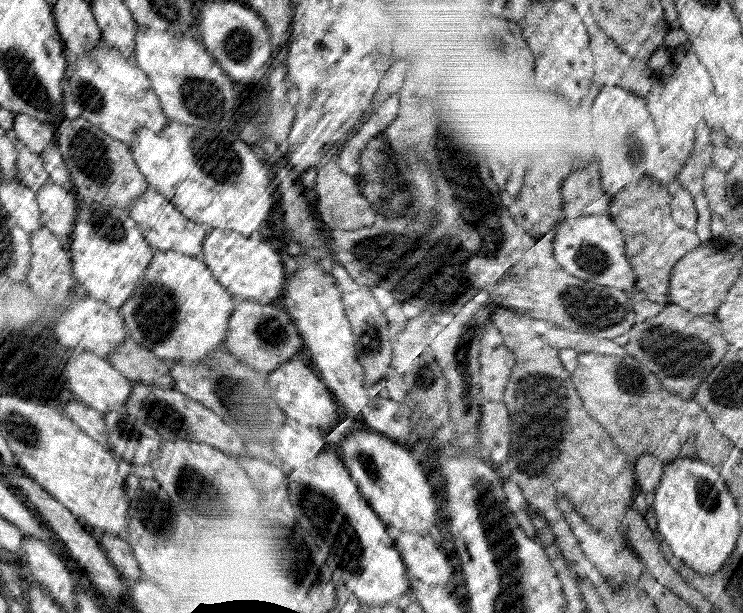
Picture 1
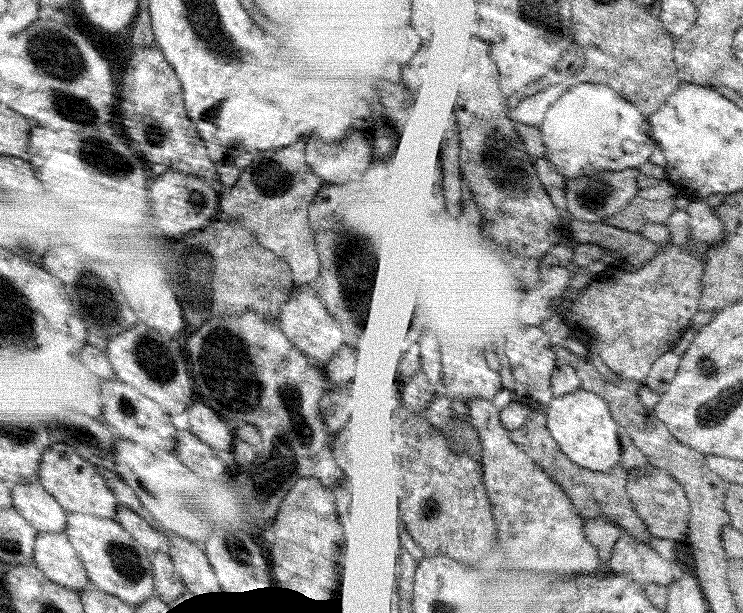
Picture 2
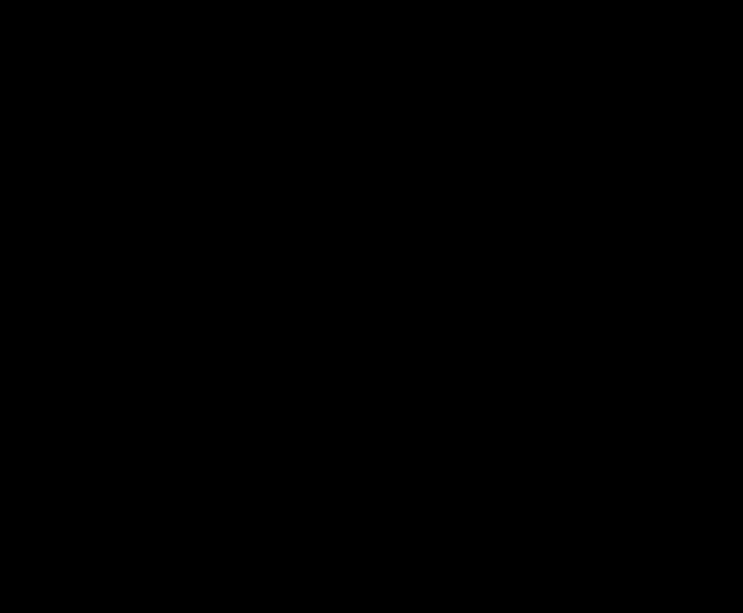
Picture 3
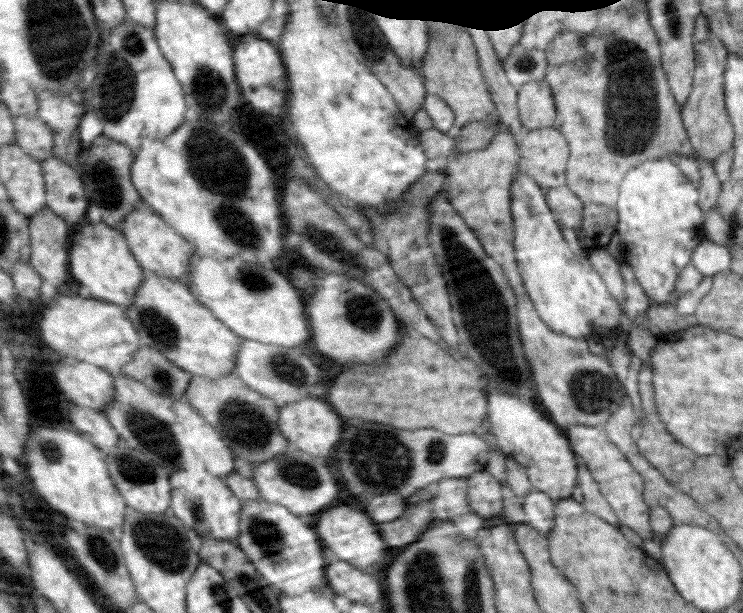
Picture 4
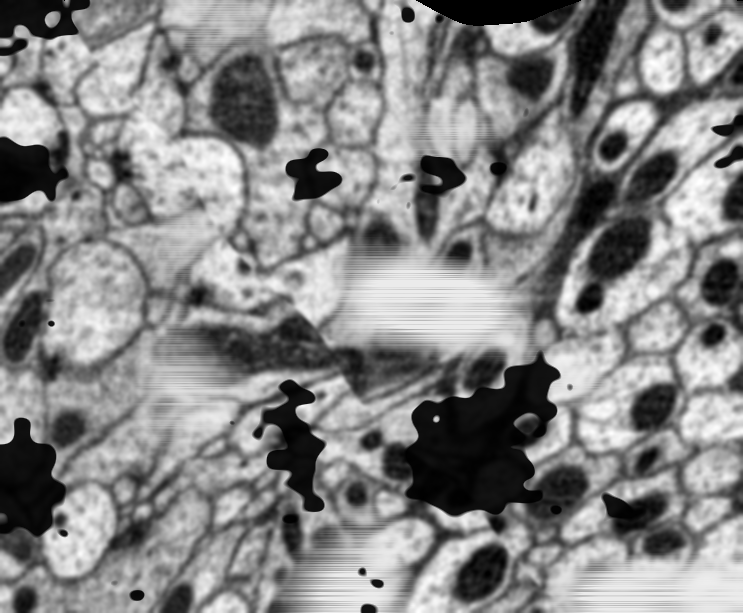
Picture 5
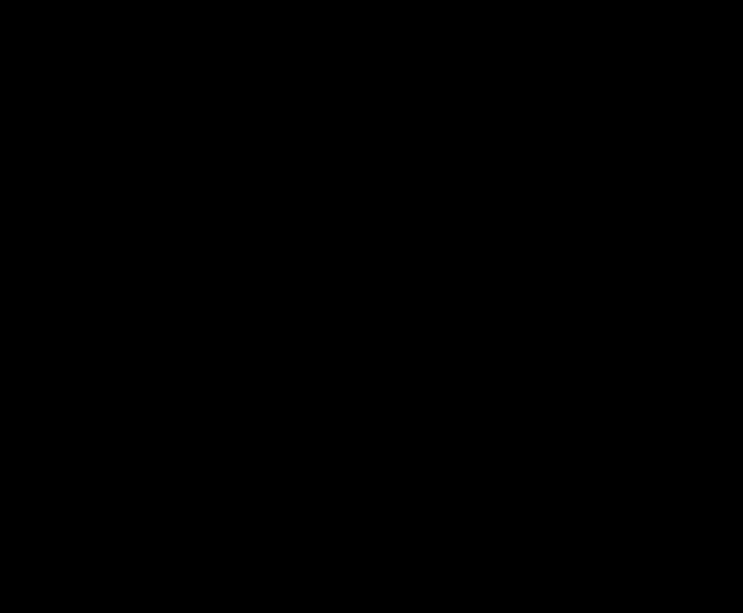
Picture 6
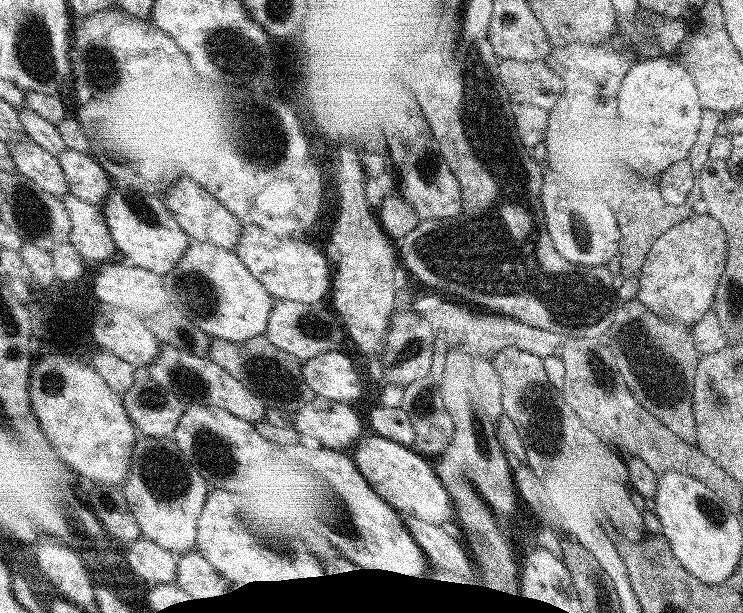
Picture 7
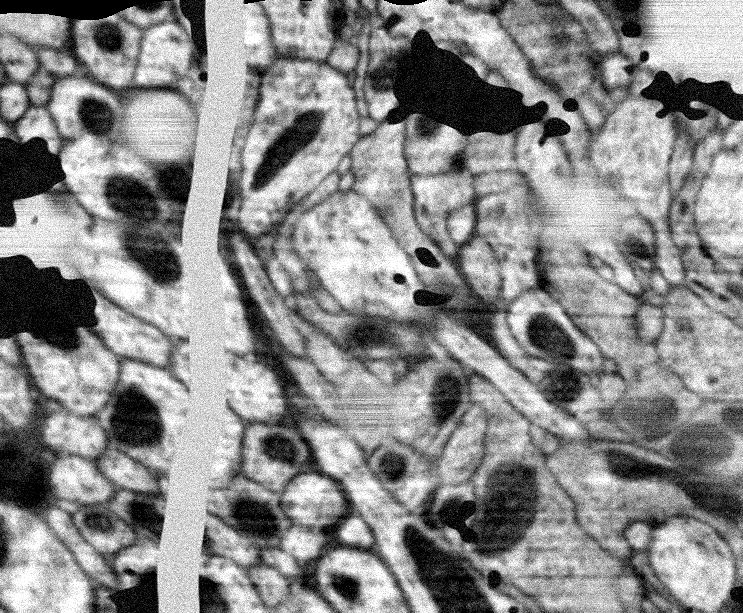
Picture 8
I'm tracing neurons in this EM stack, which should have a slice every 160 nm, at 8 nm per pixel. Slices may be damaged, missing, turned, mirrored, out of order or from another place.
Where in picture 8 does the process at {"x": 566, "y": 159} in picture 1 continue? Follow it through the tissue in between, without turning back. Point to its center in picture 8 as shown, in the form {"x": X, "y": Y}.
{"x": 481, "y": 268}

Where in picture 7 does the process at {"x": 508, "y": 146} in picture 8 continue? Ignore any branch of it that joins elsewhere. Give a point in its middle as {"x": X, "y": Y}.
{"x": 573, "y": 6}

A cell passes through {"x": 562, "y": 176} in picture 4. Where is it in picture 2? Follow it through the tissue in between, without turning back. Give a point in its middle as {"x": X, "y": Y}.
{"x": 402, "y": 44}

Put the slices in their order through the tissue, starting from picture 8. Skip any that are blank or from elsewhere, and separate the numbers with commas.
8, 1, 7, 5, 4, 2

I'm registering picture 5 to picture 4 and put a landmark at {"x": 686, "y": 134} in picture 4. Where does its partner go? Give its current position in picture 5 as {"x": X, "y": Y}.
{"x": 180, "y": 112}

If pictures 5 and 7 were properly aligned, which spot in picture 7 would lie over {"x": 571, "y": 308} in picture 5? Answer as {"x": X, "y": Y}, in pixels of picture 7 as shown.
{"x": 279, "y": 185}

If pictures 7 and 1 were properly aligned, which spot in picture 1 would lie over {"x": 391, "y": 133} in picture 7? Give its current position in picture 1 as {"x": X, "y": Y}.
{"x": 342, "y": 150}

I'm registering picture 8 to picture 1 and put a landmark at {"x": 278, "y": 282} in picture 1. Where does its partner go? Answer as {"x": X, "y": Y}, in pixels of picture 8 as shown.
{"x": 261, "y": 389}

